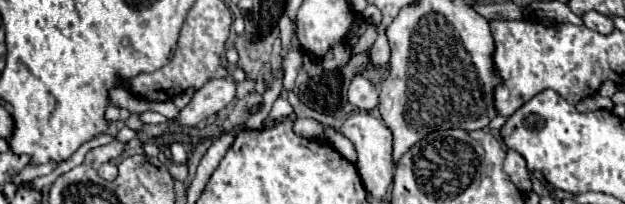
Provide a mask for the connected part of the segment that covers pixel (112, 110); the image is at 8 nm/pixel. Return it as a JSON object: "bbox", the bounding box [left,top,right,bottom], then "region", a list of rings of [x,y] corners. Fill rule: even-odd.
{"bbox":[106,105,132,122],"region":[[[110,105],[108,106],[108,110],[106,110],[106,120],[108,120],[108,122],[110,122],[110,120],[112,120],[112,122],[114,122],[114,120],[122,120],[122,122],[124,122],[124,120],[130,118],[130,114],[132,114],[130,110],[120,108],[120,106]]]}

